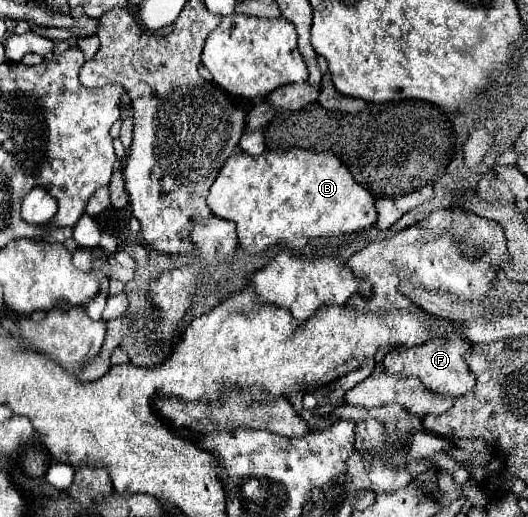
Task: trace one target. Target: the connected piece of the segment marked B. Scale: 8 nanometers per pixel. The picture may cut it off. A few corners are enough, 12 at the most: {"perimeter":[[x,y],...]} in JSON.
{"perimeter":[[234,153],[208,193],[246,253],[376,223],[332,153]]}

